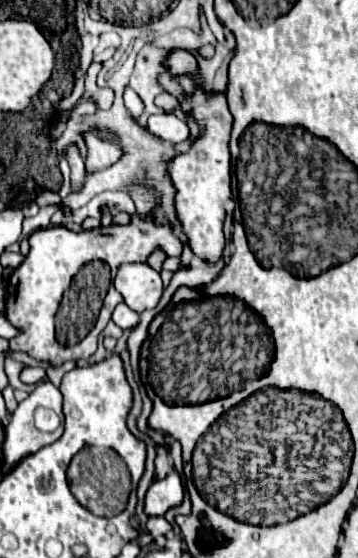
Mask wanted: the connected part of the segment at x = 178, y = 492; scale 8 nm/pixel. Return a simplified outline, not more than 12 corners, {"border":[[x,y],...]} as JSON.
{"border":[[180,474],[156,479],[148,493],[146,515],[164,515],[184,499]]}

